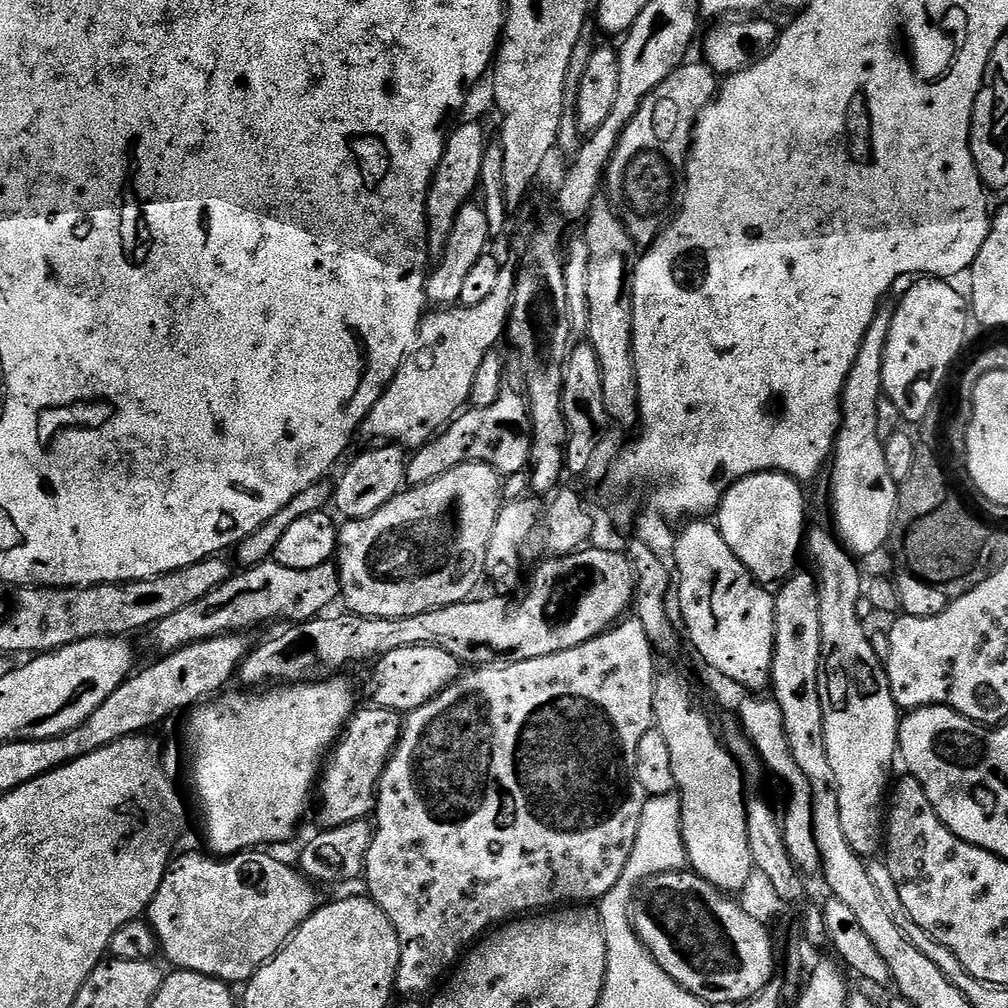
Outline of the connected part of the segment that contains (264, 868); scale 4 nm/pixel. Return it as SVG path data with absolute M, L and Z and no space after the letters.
M201 850L177 855L168 865L146 920L173 969L243 985L320 909L321 889L299 867L291 868L268 852L249 850L221 858Z

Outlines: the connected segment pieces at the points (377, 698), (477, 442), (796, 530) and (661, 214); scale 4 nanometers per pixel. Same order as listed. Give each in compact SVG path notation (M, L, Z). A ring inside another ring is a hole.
M406 646L390 650L385 656L375 661L376 669L372 672L372 700L378 708L389 708L391 712L407 714L418 710L430 702L442 690L451 686L456 677L461 675L462 665L446 650L434 646Z
M506 386L494 406L461 411L443 431L415 449L406 460L406 480L412 486L425 484L454 470L454 466L473 462L488 464L505 478L525 471L531 458L532 420L528 417L528 401L519 387Z
M756 472L728 485L719 502L718 527L722 538L726 538L726 546L734 550L752 577L765 586L783 581L797 567L796 556L798 560L806 531L804 492L800 488L801 481L785 472Z
M685 62L676 68L642 102L634 118L624 128L618 146L608 163L606 173L606 199L616 212L616 217L626 226L630 238L637 246L654 243L660 233L668 227L674 216L672 191L676 183L681 183L682 173L688 163L688 153L692 146L692 132L696 129L696 119L705 107L716 98L718 77L708 64Z

